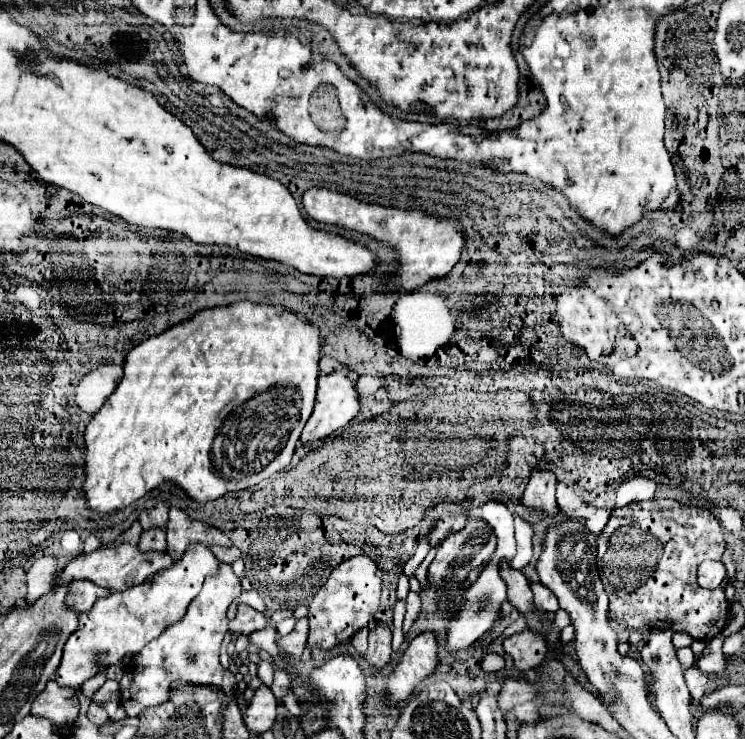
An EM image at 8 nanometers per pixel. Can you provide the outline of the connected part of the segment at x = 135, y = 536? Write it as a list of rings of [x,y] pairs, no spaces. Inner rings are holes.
[[[134,521],[128,530],[122,532],[117,537],[117,539],[114,542],[115,546],[119,546],[121,543],[131,543],[133,547],[137,546],[142,531],[143,529],[139,521]]]

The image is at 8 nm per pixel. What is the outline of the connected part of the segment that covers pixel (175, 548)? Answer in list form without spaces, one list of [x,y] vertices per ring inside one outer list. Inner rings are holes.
[[[171,507],[169,511],[169,525],[167,525],[167,553],[173,561],[179,561],[189,545],[203,543],[207,547],[219,545],[229,549],[231,541],[229,537],[213,527],[205,527],[201,521],[191,521],[181,509]]]

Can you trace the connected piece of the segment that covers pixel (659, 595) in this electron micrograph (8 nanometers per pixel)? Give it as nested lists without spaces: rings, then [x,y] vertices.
[[[651,499],[613,509],[609,523],[597,537],[597,567],[609,595],[609,619],[627,629],[663,629],[683,631],[693,639],[705,639],[721,633],[729,621],[729,603],[723,587],[703,589],[697,583],[697,567],[705,559],[719,561],[725,551],[725,539],[715,515],[705,507],[679,505],[673,499]]]

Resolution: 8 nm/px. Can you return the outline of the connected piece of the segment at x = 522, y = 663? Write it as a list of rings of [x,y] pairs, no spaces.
[[[525,629],[523,633],[503,639],[503,649],[513,657],[515,669],[525,673],[545,659],[549,645],[545,633],[537,633],[537,629]]]

